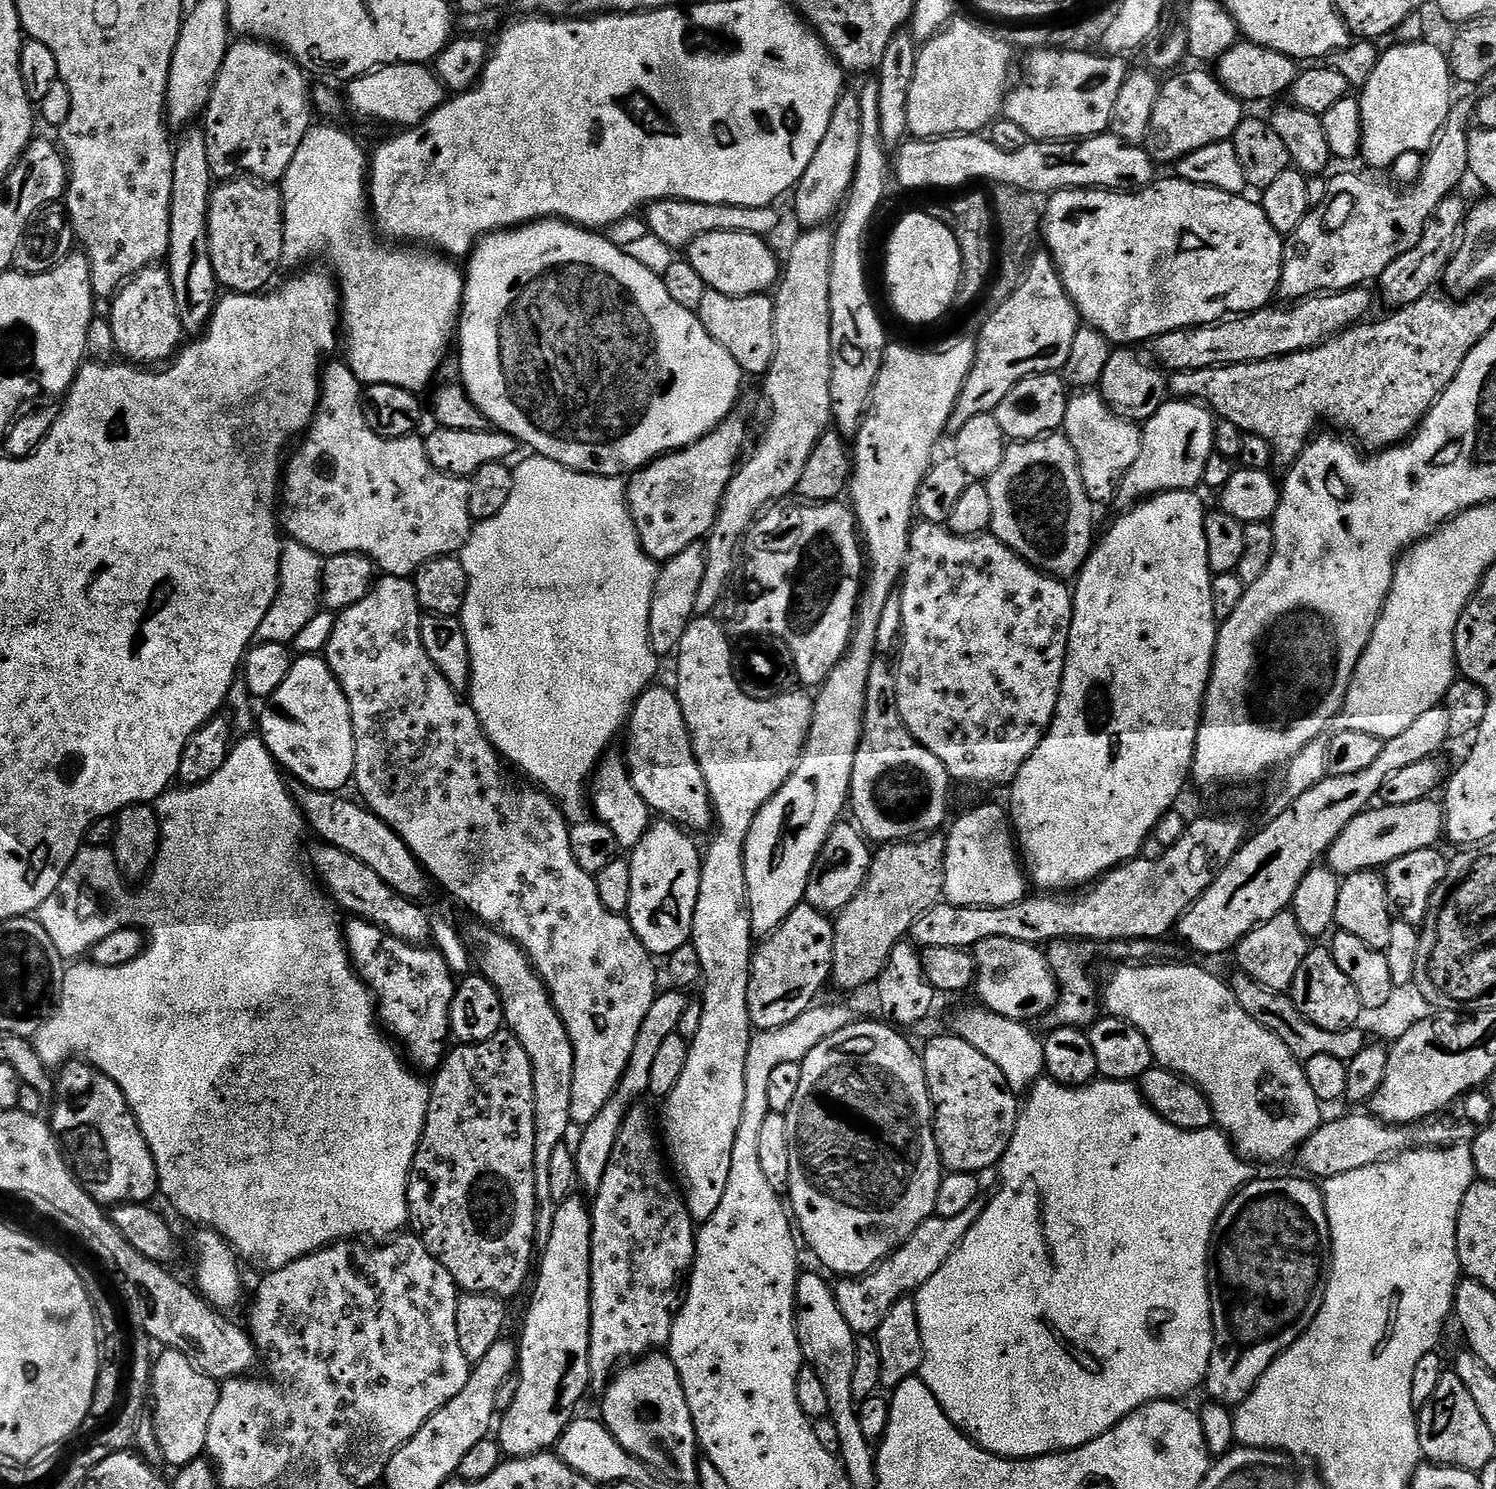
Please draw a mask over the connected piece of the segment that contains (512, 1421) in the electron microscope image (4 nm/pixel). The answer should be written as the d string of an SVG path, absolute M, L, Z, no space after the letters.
M573 1194L566 1200L557 1203L556 1213L554 1214L554 1226L550 1226L550 1238L542 1246L544 1254L539 1255L538 1269L534 1274L534 1284L536 1289L532 1292L532 1301L528 1304L528 1313L524 1316L524 1329L520 1332L518 1339L518 1394L514 1394L514 1402L510 1402L510 1410L502 1413L498 1420L498 1443L501 1453L505 1457L515 1458L517 1456L533 1456L539 1452L547 1452L555 1449L556 1443L560 1441L560 1435L566 1430L566 1426L577 1415L576 1407L580 1404L580 1399L587 1392L590 1392L592 1382L592 1371L590 1370L590 1334L592 1333L592 1209L589 1201L583 1195Z

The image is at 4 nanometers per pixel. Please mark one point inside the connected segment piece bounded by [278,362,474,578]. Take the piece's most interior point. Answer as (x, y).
(346, 489)

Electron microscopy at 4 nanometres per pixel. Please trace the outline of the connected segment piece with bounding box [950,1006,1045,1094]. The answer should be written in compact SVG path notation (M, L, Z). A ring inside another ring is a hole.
M983 1006L975 1007L962 1009L953 1018L952 1024L950 1020L951 1035L970 1042L974 1046L974 1050L986 1054L986 1058L990 1058L990 1062L994 1062L994 1066L998 1066L998 1070L1002 1070L1002 1078L1006 1078L1006 1082L1012 1087L1013 1092L1017 1094L1031 1092L1036 1081L1045 1075L1043 1039L1039 1035L1036 1037L1028 1029L1031 1027L1027 1023L1002 1018L998 1014L989 1012Z

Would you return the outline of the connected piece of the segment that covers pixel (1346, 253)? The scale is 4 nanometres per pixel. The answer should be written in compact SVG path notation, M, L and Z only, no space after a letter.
M1457 99L1448 111L1448 121L1441 128L1435 144L1428 149L1423 157L1424 165L1420 168L1420 177L1409 186L1405 192L1399 192L1391 188L1384 180L1379 180L1379 175L1371 171L1364 172L1340 172L1334 175L1328 182L1326 202L1309 208L1306 218L1298 222L1298 226L1287 233L1282 254L1282 274L1280 275L1279 299L1284 302L1305 300L1307 296L1319 296L1329 292L1345 292L1351 288L1368 286L1379 281L1382 270L1394 262L1402 254L1414 250L1424 233L1424 227L1428 225L1428 219L1434 214L1434 210L1446 197L1457 191L1456 187L1465 179L1469 179L1470 173L1470 142L1468 133L1474 124L1476 115L1476 100Z

